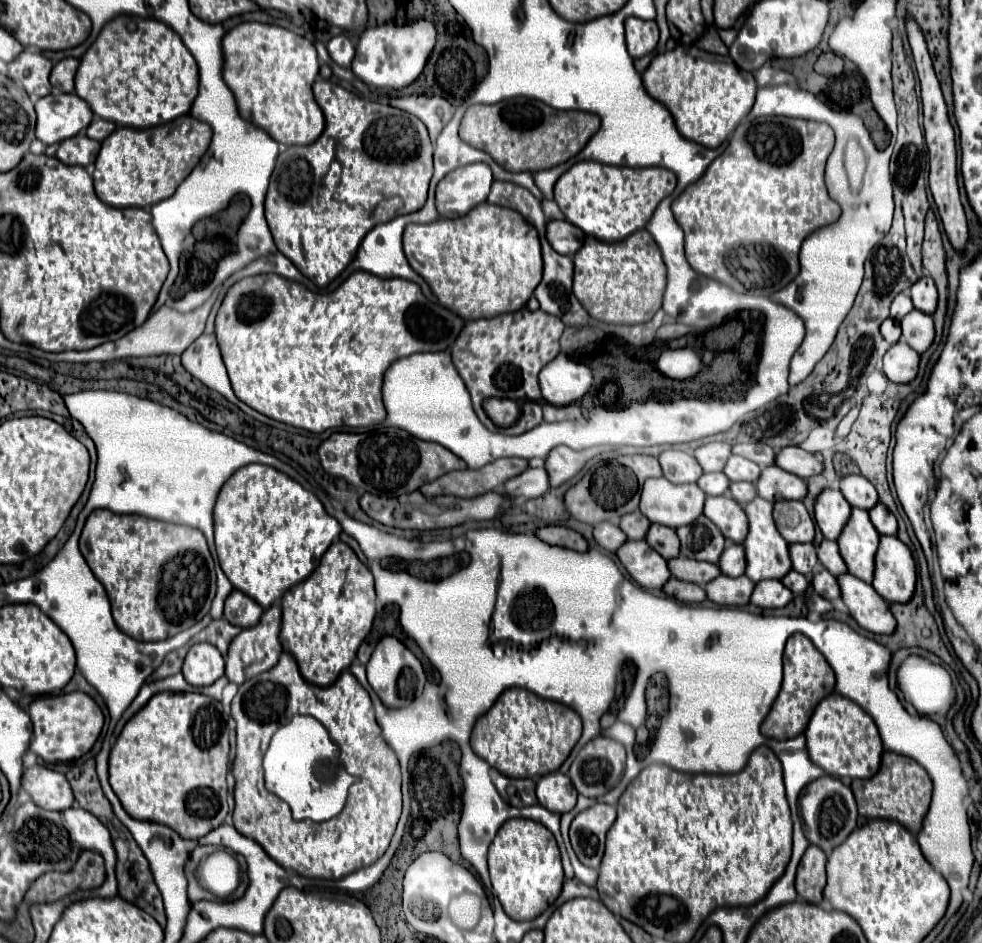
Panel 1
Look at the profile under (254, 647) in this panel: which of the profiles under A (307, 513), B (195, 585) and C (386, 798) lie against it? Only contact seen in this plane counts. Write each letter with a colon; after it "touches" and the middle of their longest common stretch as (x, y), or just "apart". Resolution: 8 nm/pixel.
A: touches (271, 605)
B: apart
C: touches (263, 671)

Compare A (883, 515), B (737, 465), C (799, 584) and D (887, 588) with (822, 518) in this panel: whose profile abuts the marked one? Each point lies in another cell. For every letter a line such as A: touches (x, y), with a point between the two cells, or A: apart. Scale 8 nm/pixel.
A: apart
B: apart
C: apart
D: apart

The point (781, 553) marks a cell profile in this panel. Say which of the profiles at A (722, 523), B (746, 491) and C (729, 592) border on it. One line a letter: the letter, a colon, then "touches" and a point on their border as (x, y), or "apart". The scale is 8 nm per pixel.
A: touches (747, 524)
B: touches (749, 501)
C: touches (749, 579)

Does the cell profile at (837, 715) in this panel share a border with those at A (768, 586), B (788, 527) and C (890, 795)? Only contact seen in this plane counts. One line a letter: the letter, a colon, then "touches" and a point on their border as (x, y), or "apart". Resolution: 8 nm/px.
A: apart
B: apart
C: touches (875, 773)

